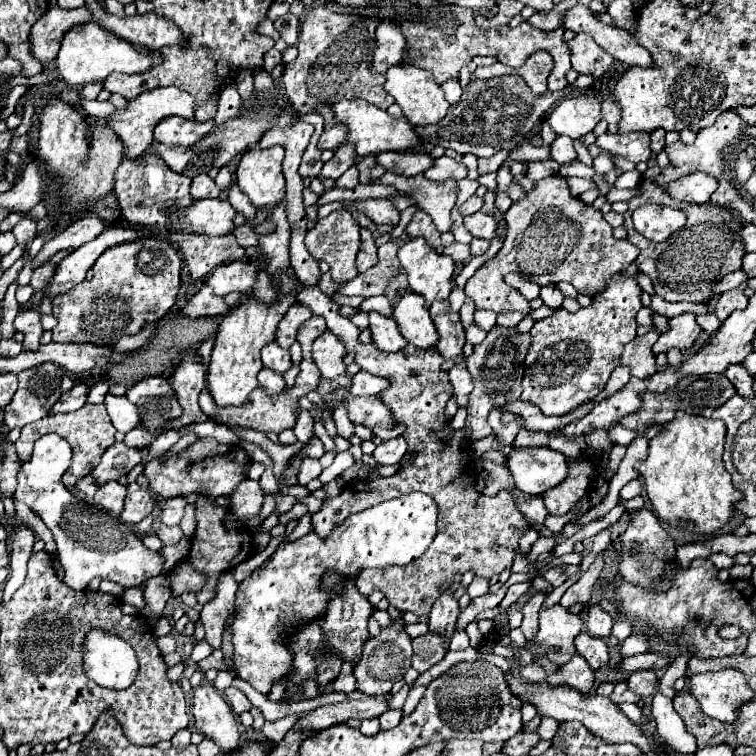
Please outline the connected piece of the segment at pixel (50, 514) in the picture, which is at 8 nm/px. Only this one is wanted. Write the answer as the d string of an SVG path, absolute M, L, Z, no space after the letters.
M56 433L40 437L34 445L34 455L28 463L22 463L18 471L18 487L14 493L16 501L26 503L52 531L60 563L66 571L64 583L82 591L94 577L120 583L122 587L142 585L146 579L156 577L164 569L164 557L160 551L150 551L142 545L140 537L130 531L118 517L80 501L64 485L62 475L70 467L72 449Z

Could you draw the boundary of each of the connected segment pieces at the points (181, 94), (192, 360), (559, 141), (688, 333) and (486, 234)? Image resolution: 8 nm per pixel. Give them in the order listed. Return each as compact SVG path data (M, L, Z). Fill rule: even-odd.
M162 87L162 89L146 91L138 99L128 101L128 105L124 109L116 109L116 113L106 121L106 125L118 133L118 137L126 149L124 155L128 159L138 159L152 145L152 141L154 141L152 133L154 133L156 123L160 123L160 119L166 119L170 115L180 115L180 117L192 119L194 117L192 95L188 95L186 91L180 91L178 87Z
M188 351L182 361L176 365L174 373L170 375L170 385L172 391L176 393L176 399L182 407L182 415L172 419L168 425L164 425L160 429L160 433L168 431L168 429L182 429L190 423L202 423L204 421L204 413L198 407L198 395L200 391L206 387L206 365L202 361L200 355L196 355L194 351Z
M556 137L550 145L550 155L552 159L556 159L560 165L564 163L572 163L576 159L576 151L572 147L572 139L568 137Z
M682 313L674 319L670 319L670 331L660 335L660 339L654 343L654 353L668 353L672 347L680 351L688 351L694 347L698 335L700 335L700 325L694 319L694 313Z
M474 213L464 217L466 229L478 239L494 239L496 237L496 221L486 213Z

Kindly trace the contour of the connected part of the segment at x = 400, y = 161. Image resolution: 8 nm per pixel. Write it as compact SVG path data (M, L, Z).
M384 151L376 155L376 159L386 171L392 171L404 177L424 173L434 163L434 159L422 151Z

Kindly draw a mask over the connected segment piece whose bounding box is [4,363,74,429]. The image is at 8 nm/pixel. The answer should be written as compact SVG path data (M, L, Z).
M44 363L44 365L38 365L38 367L32 367L32 369L26 369L18 375L18 391L16 395L12 397L12 401L8 403L8 407L4 409L4 423L8 425L8 429L14 429L14 427L24 427L28 423L34 423L42 417L48 415L48 411L52 409L52 405L60 399L60 395L68 389L74 387L72 379L66 375L66 371L54 363Z

